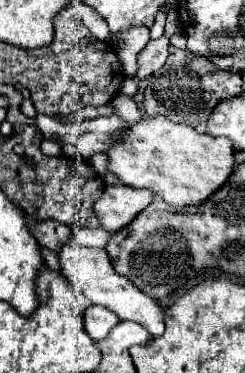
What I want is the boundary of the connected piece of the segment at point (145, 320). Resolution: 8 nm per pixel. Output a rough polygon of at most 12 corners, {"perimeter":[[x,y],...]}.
{"perimeter":[[61,247],[75,291],[161,337],[163,307],[117,275],[105,249]]}

